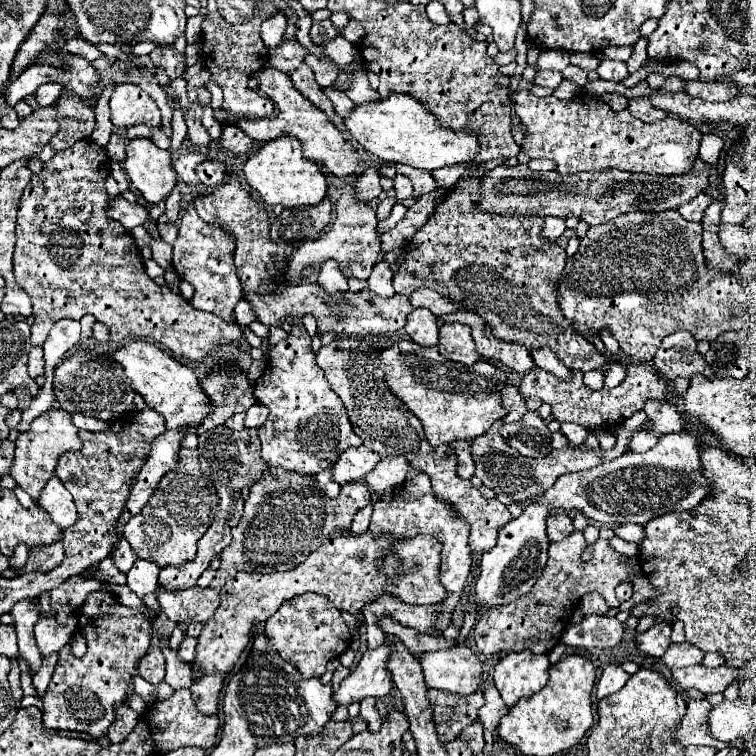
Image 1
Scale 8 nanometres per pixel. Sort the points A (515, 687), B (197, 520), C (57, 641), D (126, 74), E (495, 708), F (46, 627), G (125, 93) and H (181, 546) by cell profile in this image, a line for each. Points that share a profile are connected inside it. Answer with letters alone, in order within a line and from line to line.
A
B H
C F
D
E
G

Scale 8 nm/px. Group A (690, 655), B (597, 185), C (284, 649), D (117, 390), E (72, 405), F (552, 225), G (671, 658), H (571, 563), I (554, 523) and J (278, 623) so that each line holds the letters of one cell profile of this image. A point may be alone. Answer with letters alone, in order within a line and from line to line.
A G
B
C J
D E
F
H
I

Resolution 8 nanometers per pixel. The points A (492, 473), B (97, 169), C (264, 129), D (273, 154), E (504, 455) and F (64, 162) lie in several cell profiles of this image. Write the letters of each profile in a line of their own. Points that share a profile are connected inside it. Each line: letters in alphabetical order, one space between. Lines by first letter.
A E
B F
C
D

